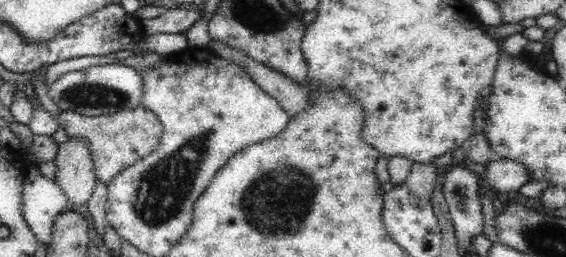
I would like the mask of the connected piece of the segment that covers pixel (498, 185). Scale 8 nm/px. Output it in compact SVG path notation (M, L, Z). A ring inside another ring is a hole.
M497 159L484 166L481 180L494 193L505 194L517 191L520 186L529 182L530 178L522 164Z

